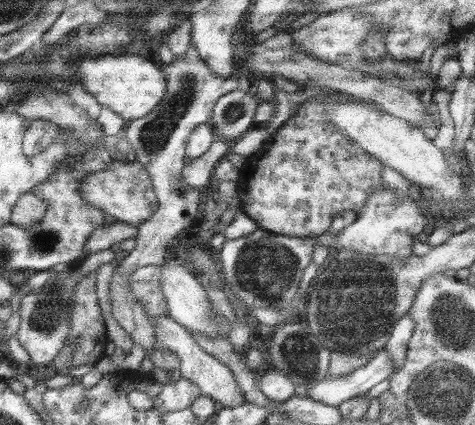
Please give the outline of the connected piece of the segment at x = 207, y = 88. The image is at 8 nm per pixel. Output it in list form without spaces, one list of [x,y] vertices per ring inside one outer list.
[[[190,45],[182,55],[173,57],[172,62],[162,64],[164,72],[164,95],[158,105],[146,113],[144,117],[129,121],[125,124],[124,139],[136,153],[135,161],[142,164],[151,181],[153,193],[157,201],[157,209],[153,215],[136,228],[135,245],[130,253],[126,254],[119,264],[114,266],[114,273],[109,284],[110,312],[116,323],[130,337],[134,345],[142,347],[145,357],[139,364],[136,375],[147,375],[154,369],[152,351],[154,348],[154,330],[146,317],[142,307],[129,293],[129,275],[138,267],[148,265],[162,266],[164,257],[168,256],[168,243],[182,235],[192,223],[192,219],[199,217],[201,203],[200,190],[190,188],[182,180],[182,167],[186,163],[185,141],[195,126],[209,121],[210,113],[216,100],[230,91],[236,90],[236,74],[220,77],[209,69],[200,59],[198,51]]]

